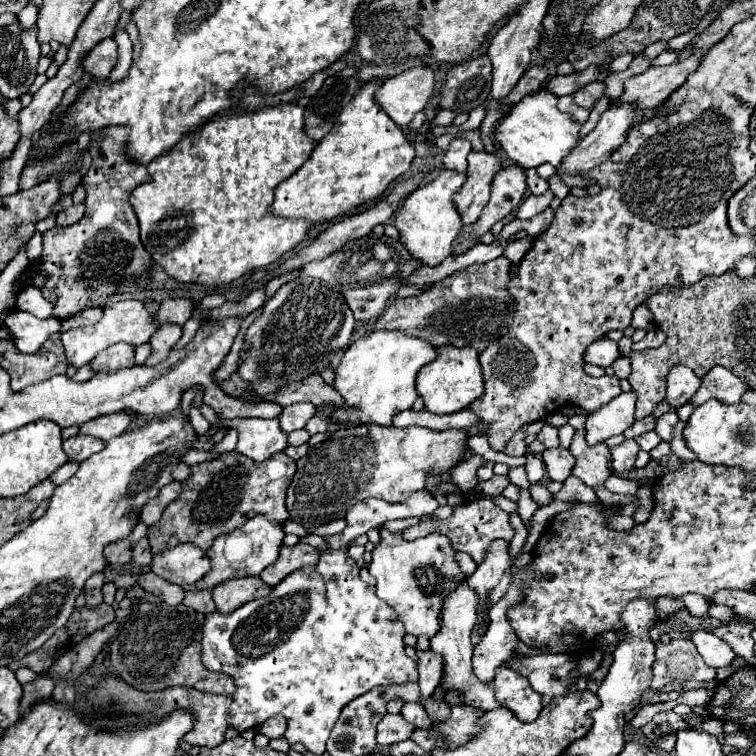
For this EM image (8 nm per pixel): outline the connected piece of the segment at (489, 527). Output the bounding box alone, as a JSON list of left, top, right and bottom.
[401,495,515,565]

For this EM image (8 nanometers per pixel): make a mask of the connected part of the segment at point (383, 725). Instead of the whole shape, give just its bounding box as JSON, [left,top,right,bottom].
[377,713,413,745]

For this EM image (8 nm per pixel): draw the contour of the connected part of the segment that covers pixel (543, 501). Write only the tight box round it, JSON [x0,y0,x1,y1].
[531,483,553,507]

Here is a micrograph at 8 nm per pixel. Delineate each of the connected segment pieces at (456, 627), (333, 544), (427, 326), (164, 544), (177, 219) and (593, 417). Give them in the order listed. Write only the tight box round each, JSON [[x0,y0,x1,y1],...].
[[431,583,501,711],[203,489,439,755],[373,257,517,353],[147,451,295,553],[131,103,315,285],[585,391,637,445]]

